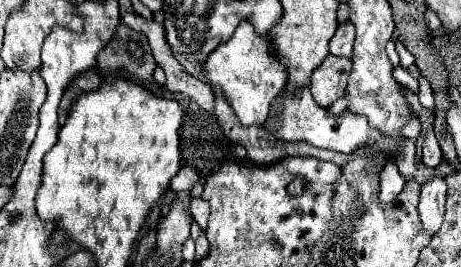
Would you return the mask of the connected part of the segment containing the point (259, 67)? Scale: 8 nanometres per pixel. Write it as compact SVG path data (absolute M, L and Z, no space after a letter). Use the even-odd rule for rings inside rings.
M239 23L231 39L209 53L203 69L205 81L225 95L243 127L263 125L269 117L269 107L273 99L287 83L287 73L283 71L283 65L271 51L267 37L255 35L249 23Z

